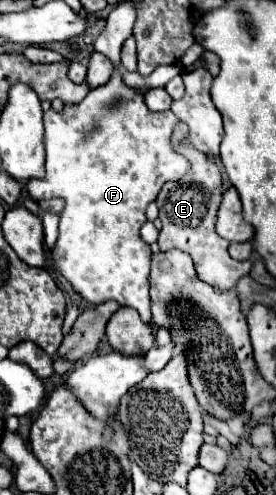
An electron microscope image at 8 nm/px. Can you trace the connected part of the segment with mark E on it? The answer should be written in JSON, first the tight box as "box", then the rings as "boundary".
{"box":[158,145,252,289],"boundary":[[[176,145],[176,149],[192,163],[192,169],[186,177],[182,177],[176,183],[166,183],[162,191],[158,193],[158,207],[160,207],[160,219],[162,229],[158,235],[160,249],[182,249],[190,253],[196,265],[196,273],[202,281],[220,287],[230,289],[238,283],[242,275],[246,275],[252,267],[252,261],[236,261],[228,253],[228,241],[222,239],[214,225],[216,225],[216,211],[222,201],[222,179],[220,171],[204,153],[194,149],[192,145]]]}

